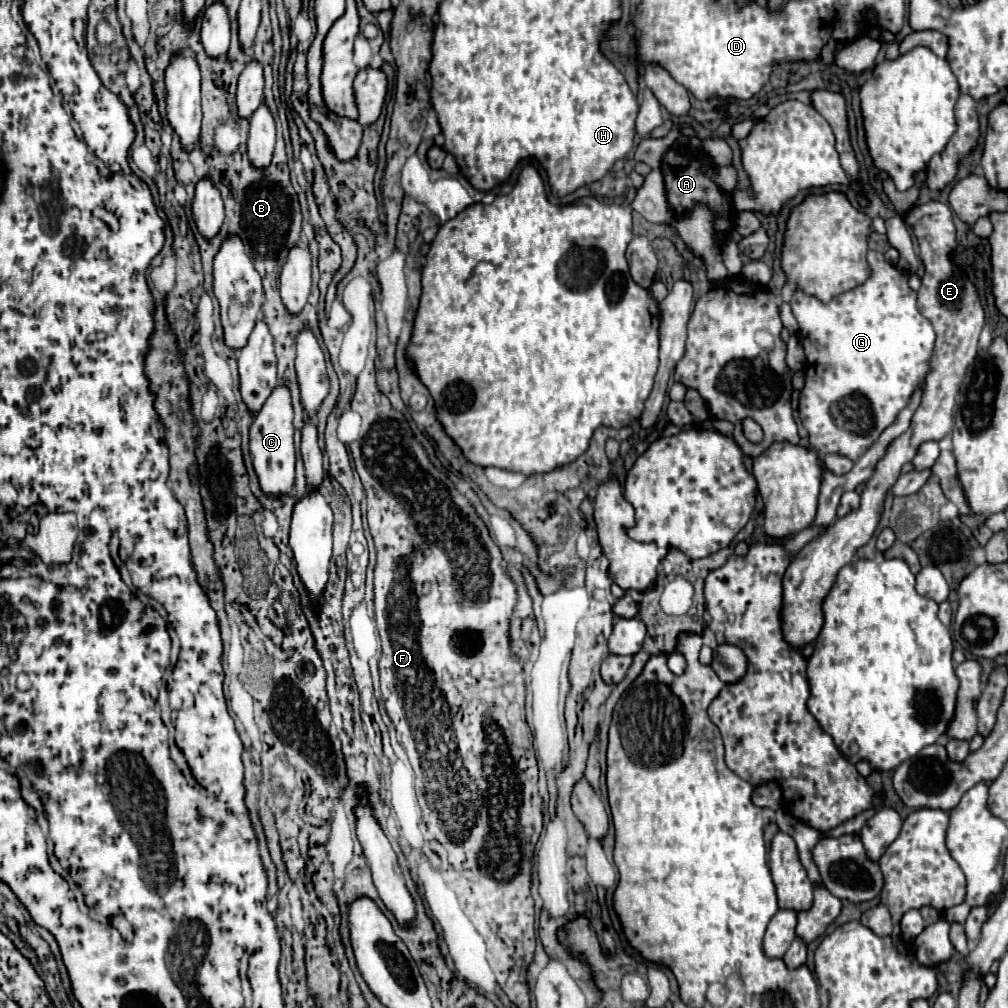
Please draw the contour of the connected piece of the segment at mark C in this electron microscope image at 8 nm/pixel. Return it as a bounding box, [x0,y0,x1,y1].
[250,383,294,497]

